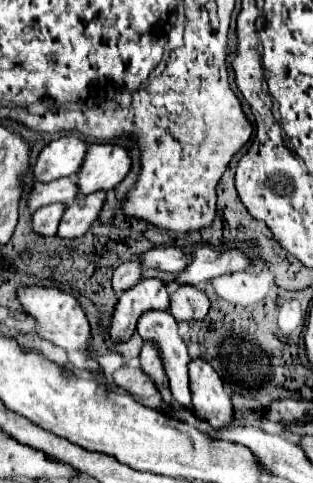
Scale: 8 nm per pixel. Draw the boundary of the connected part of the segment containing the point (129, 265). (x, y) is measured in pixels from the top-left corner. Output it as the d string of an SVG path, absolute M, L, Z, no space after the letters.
M129 260L117 266L113 272L113 280L111 280L115 294L121 294L129 290L131 286L135 286L139 282L139 276L141 276L141 264L137 260Z

